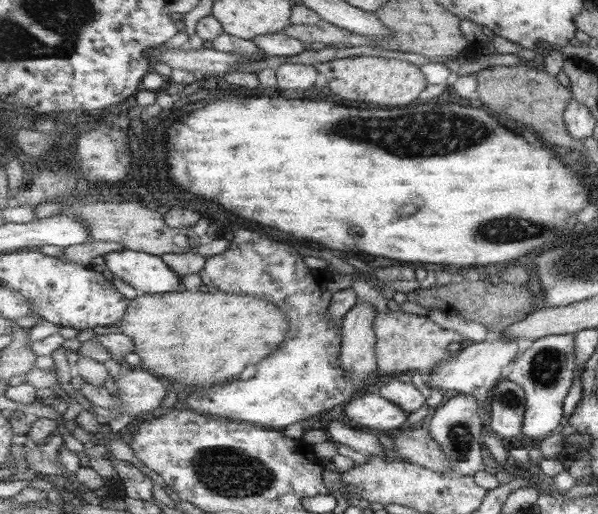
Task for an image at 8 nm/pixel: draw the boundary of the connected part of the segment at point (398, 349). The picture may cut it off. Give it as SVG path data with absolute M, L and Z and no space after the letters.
M402 311L378 313L374 320L375 332L378 334L378 371L380 374L397 375L419 371L422 375L432 373L434 368L447 357L452 358L454 353L447 352L447 346L452 342L466 345L467 341L454 330L447 330L439 326L428 314L420 316Z

